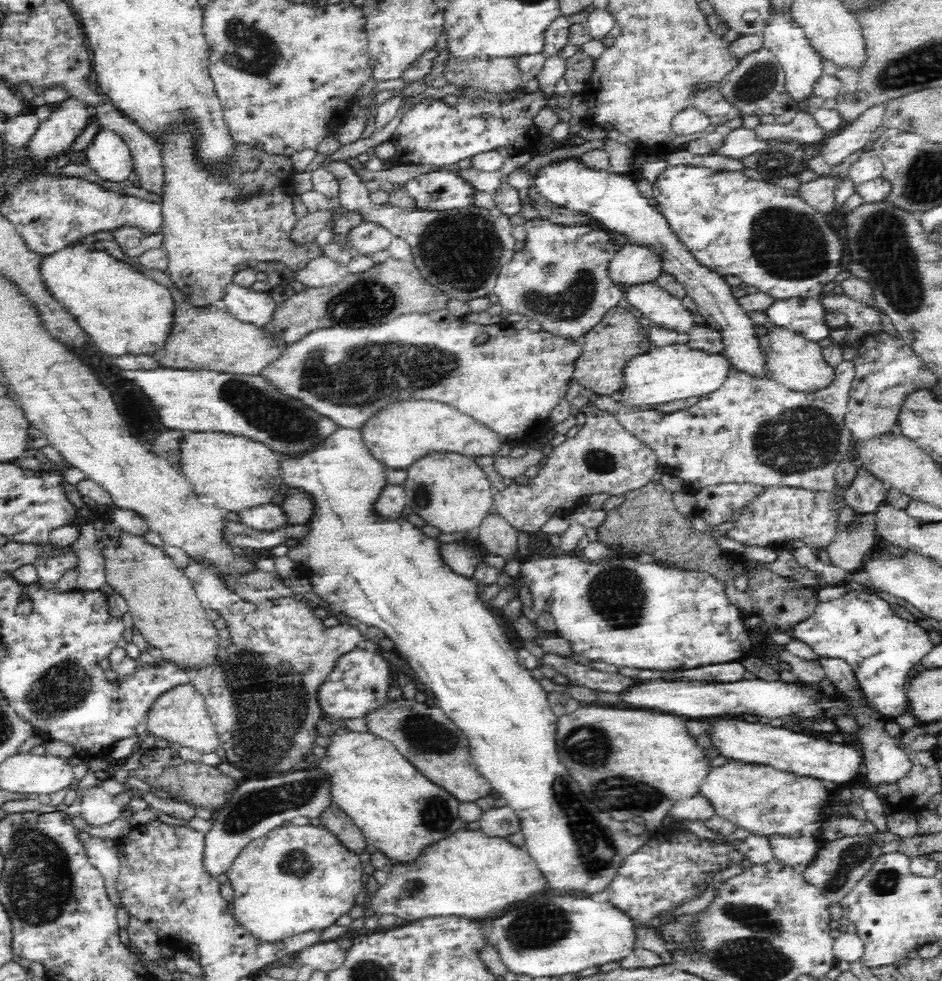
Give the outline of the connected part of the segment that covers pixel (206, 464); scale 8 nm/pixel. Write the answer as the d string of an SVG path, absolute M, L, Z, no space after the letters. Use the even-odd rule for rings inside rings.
M187 431L182 433L179 464L179 470L182 470L181 474L197 496L208 496L222 512L237 512L237 510L246 507L272 503L272 498L278 494L280 486L284 484L278 454L262 441L242 436L240 433L220 431Z

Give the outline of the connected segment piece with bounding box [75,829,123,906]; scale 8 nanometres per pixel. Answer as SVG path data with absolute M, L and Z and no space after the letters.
M76 829L75 832L80 844L85 848L90 864L93 864L105 878L105 891L110 902L116 906L122 906L122 897L116 886L119 873L116 841L94 836L82 829Z

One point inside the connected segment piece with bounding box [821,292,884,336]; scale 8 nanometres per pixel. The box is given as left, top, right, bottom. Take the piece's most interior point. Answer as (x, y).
(867, 318)

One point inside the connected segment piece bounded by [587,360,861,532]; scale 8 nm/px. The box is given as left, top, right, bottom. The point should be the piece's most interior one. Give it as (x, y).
(751, 429)

